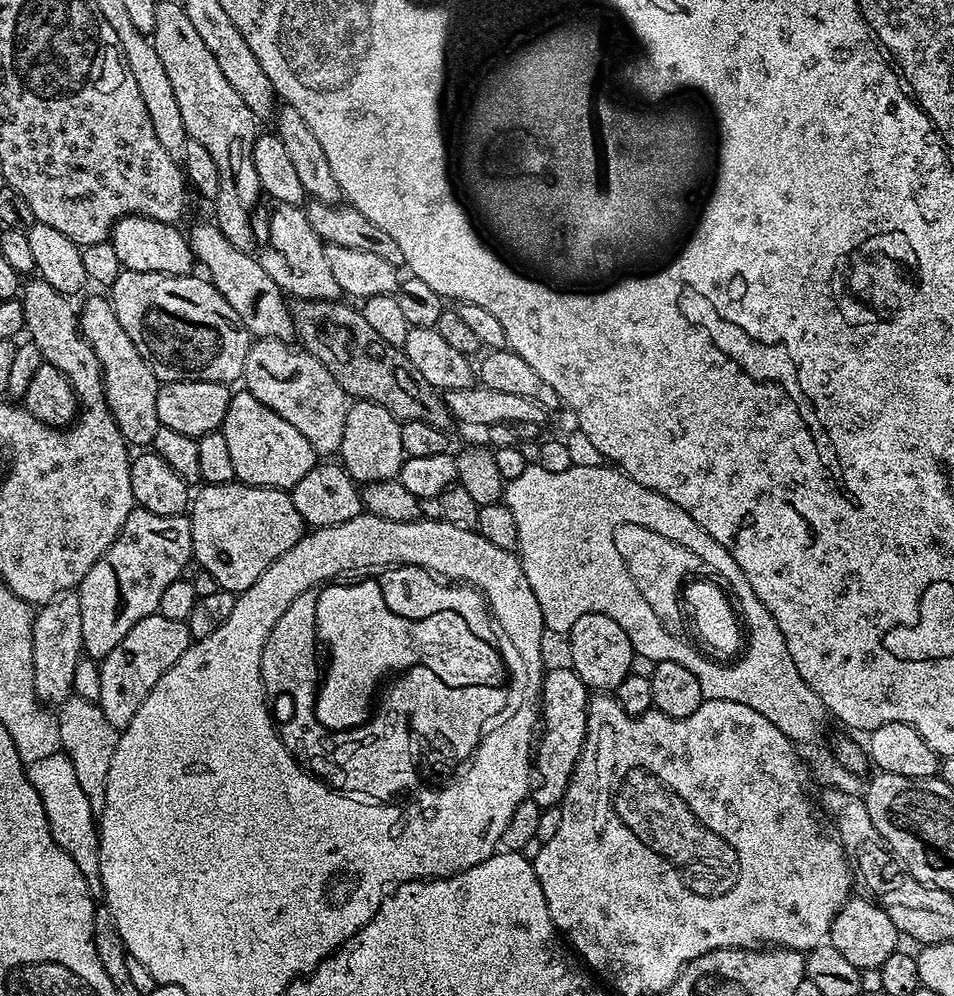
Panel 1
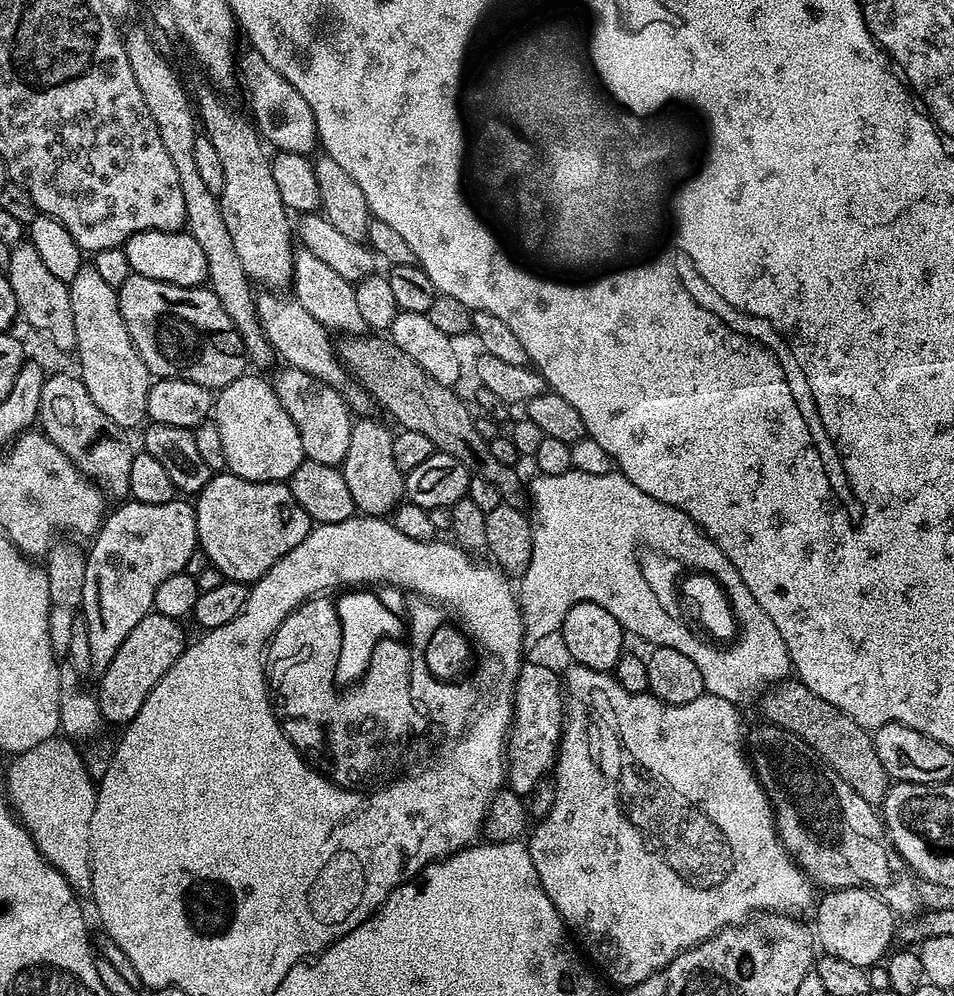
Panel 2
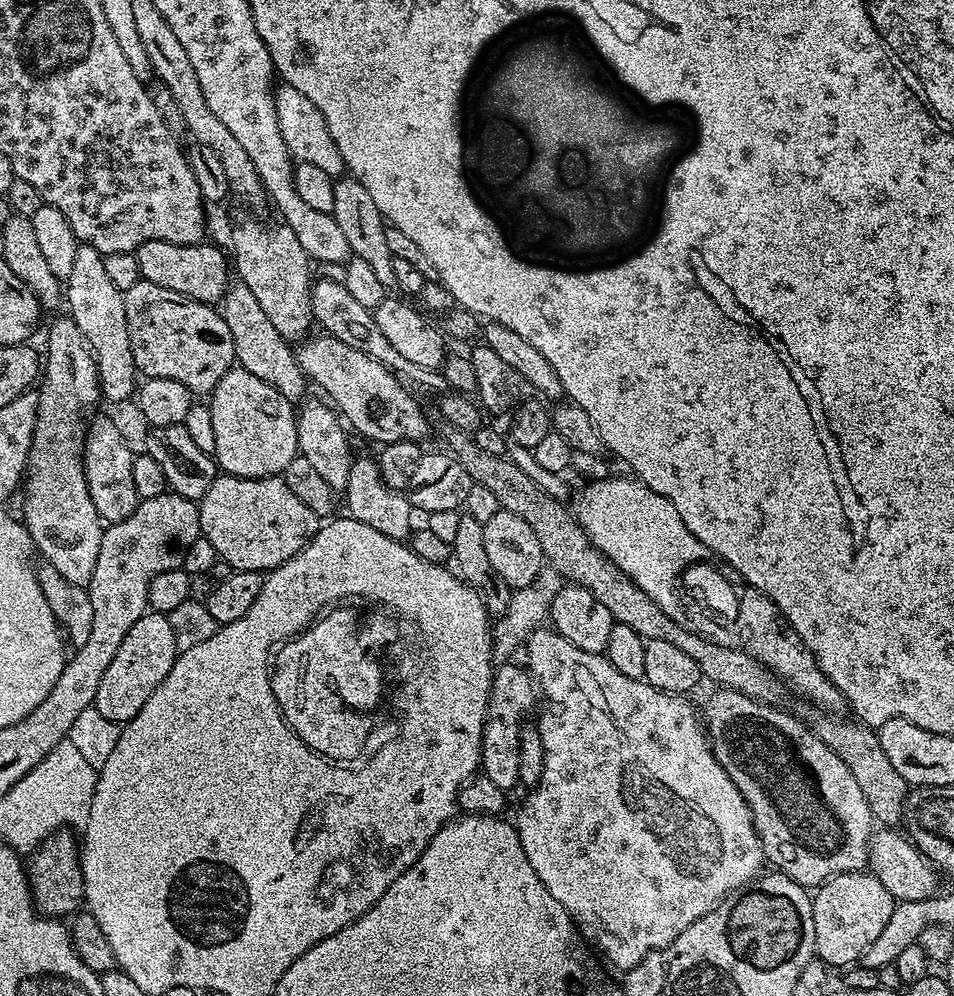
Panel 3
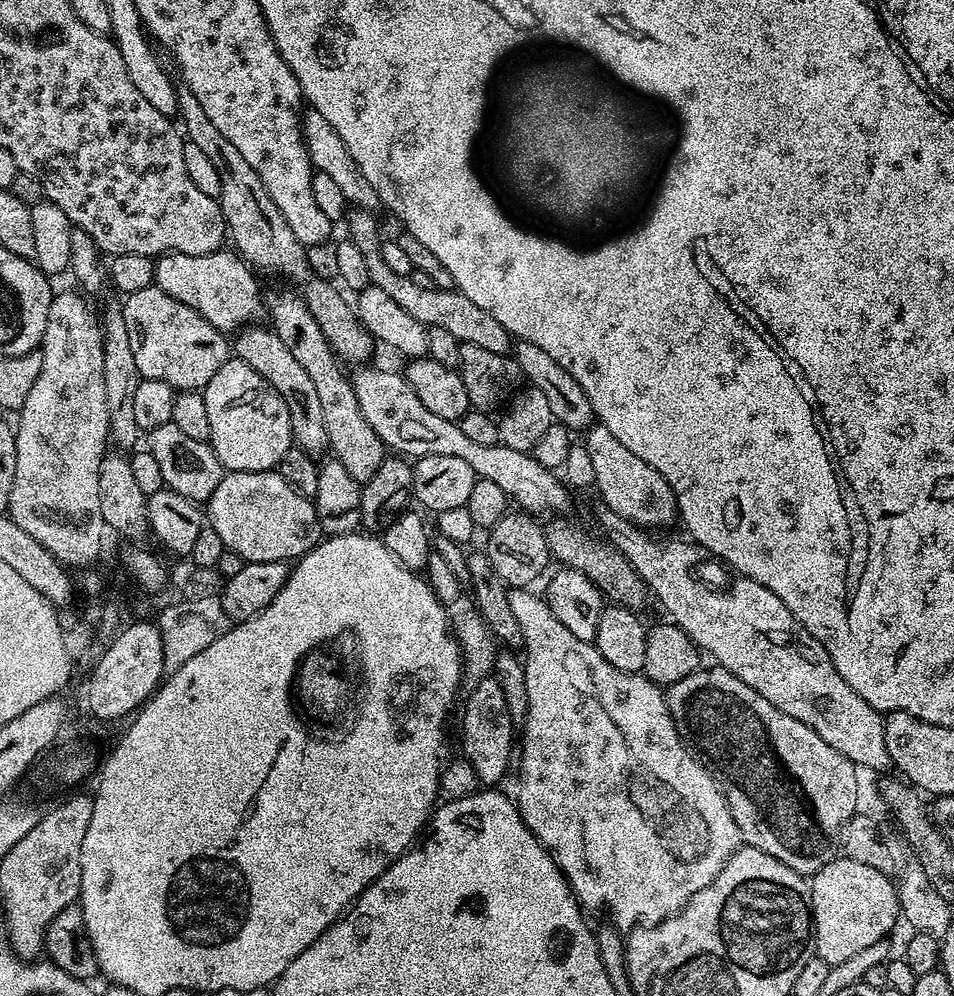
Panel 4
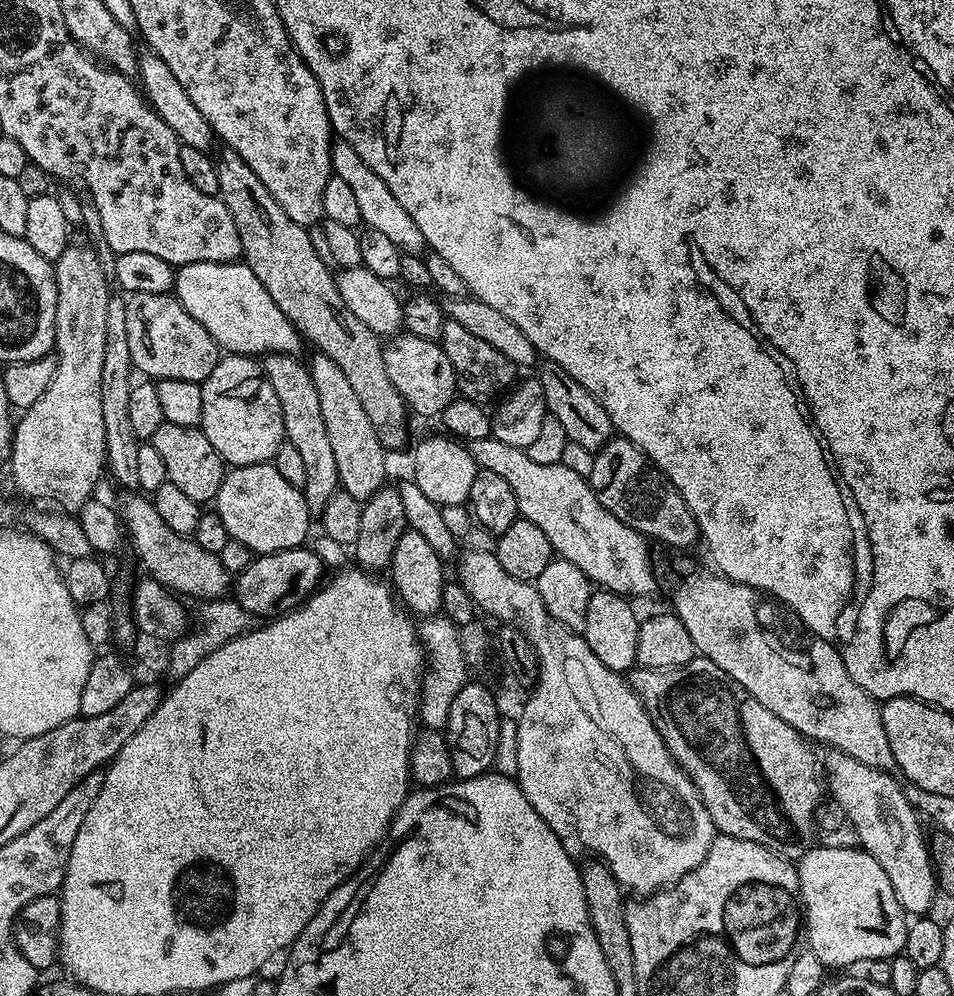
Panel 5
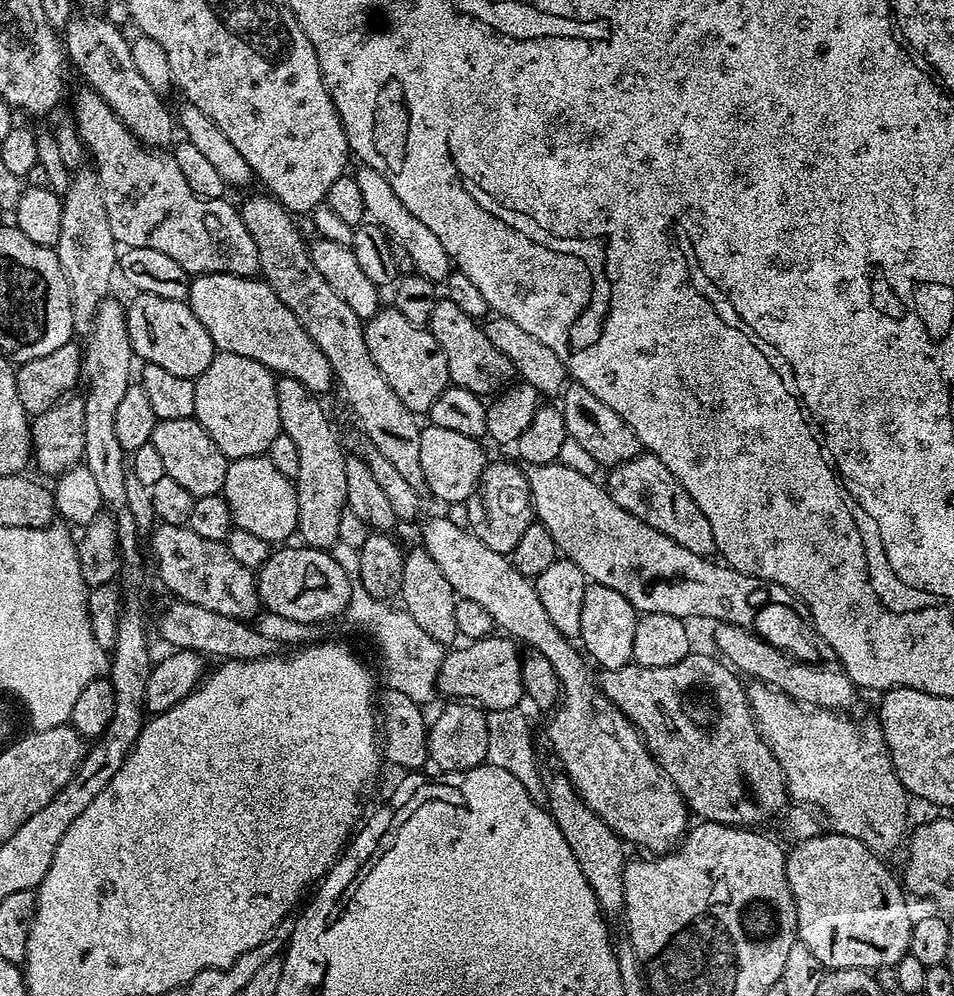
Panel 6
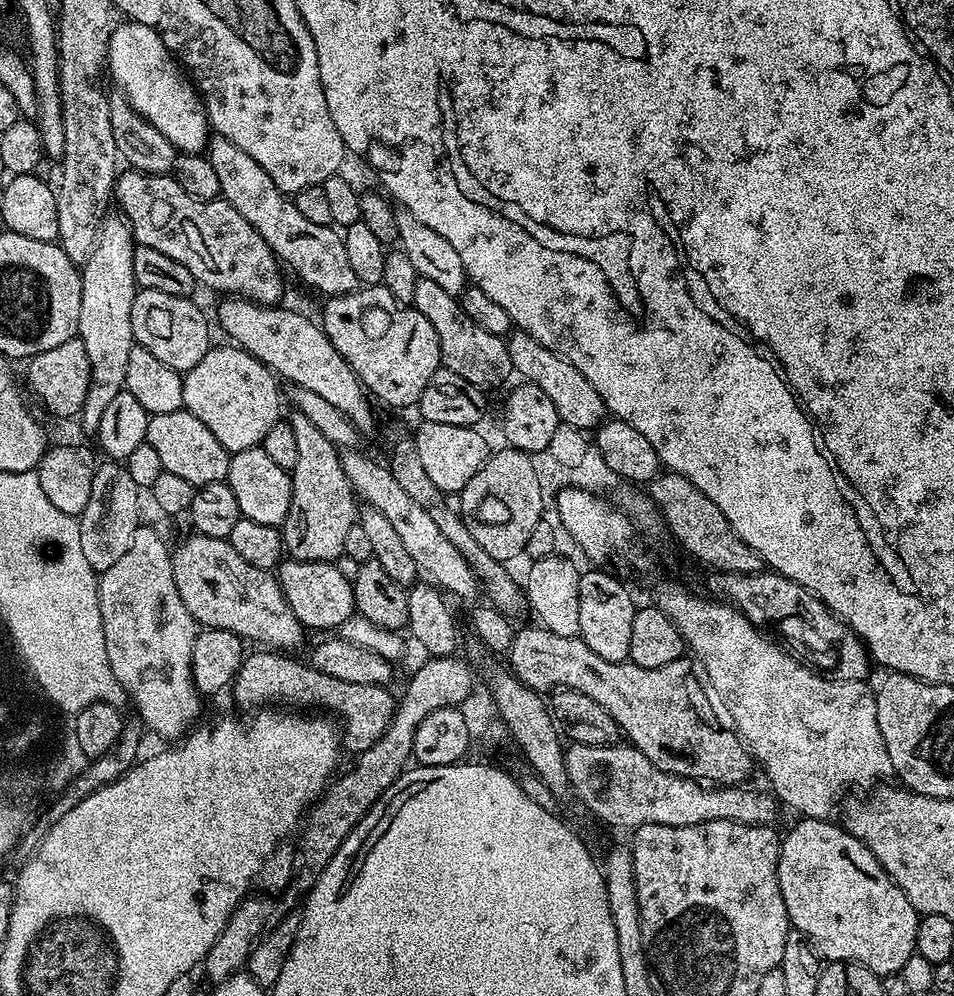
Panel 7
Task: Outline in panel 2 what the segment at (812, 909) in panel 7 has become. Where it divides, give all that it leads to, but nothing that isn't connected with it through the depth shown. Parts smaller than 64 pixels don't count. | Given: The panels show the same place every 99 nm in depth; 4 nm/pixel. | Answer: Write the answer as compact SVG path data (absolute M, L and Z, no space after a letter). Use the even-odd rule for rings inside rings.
M838 888L825 891L823 895L814 908L814 936L819 947L821 944L827 955L854 962L854 966L869 969L881 963L893 947L892 936L894 940L898 932L898 920L890 910L888 900L871 888Z

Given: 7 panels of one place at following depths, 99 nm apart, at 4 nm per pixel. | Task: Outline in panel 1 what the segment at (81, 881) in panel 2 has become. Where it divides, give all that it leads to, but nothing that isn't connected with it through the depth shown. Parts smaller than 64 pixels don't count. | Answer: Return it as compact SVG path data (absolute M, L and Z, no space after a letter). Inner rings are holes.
M63 751L50 754L50 758L42 758L38 762L27 765L28 780L38 790L38 798L42 798L42 806L46 810L46 818L50 830L54 834L54 842L74 858L74 866L82 870L88 880L88 889L94 894L103 893L100 877L100 833L98 820L90 806L90 798L78 783L78 774L70 758Z

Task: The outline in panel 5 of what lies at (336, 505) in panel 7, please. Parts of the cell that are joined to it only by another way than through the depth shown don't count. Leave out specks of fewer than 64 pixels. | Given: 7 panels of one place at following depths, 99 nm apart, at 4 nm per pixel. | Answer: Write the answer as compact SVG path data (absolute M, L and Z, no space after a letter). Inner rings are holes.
M269 352L263 357L264 377L274 386L278 394L278 406L282 406L284 439L302 453L306 470L306 486L303 488L304 500L309 513L319 514L324 511L326 502L340 488L338 466L334 463L334 450L330 438L326 435L326 422L322 422L322 406L318 402L318 386L310 378L307 363L299 355L291 356L281 352Z

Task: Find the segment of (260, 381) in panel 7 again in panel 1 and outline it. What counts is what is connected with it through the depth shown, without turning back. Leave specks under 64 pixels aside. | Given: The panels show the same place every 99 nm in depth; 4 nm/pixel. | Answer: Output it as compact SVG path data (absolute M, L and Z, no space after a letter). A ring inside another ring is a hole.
M246 390L233 391L222 431L230 449L230 458L234 461L236 480L241 484L291 490L304 475L310 474L318 462L310 442L306 442L306 438L302 438L286 418L274 414L270 406L258 402L258 398Z

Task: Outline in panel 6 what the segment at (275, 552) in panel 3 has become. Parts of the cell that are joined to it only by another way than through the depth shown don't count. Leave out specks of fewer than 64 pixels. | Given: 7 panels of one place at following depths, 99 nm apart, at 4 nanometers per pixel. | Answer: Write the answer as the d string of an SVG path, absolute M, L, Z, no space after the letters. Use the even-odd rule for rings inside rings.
M267 455L238 458L231 461L226 470L226 482L222 493L230 506L232 523L242 530L250 530L273 546L288 542L296 532L298 522L298 498L293 481L281 474Z

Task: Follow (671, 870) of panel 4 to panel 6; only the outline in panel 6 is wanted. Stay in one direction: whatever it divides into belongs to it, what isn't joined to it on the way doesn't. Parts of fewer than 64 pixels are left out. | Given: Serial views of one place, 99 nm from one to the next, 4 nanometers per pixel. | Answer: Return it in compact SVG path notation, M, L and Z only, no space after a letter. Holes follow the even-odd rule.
M444 516L425 522L422 546L442 570L443 577L446 582L450 582L459 599L478 602L478 606L482 606L482 610L490 614L493 625L501 633L511 636L521 645L529 644L529 649L550 658L553 677L560 681L560 698L558 707L548 720L548 744L552 747L557 762L564 767L561 768L563 775L568 777L576 788L576 793L584 799L584 804L590 806L590 810L594 810L594 814L602 818L606 826L614 829L621 840L629 845L637 844L638 847L645 848L648 851L645 853L663 854L677 847L690 827L688 805L684 803L674 782L670 782L667 774L656 764L656 759L649 754L640 731L628 721L622 710L618 710L618 706L614 706L601 694L594 672L592 676L588 669L589 661L582 655L581 649L569 637L560 633L554 622L550 622L546 610L542 610L542 602L538 602L535 583L522 575L505 553L490 550L490 546L486 546L486 542L478 539L467 527L459 528L454 521L447 520Z

